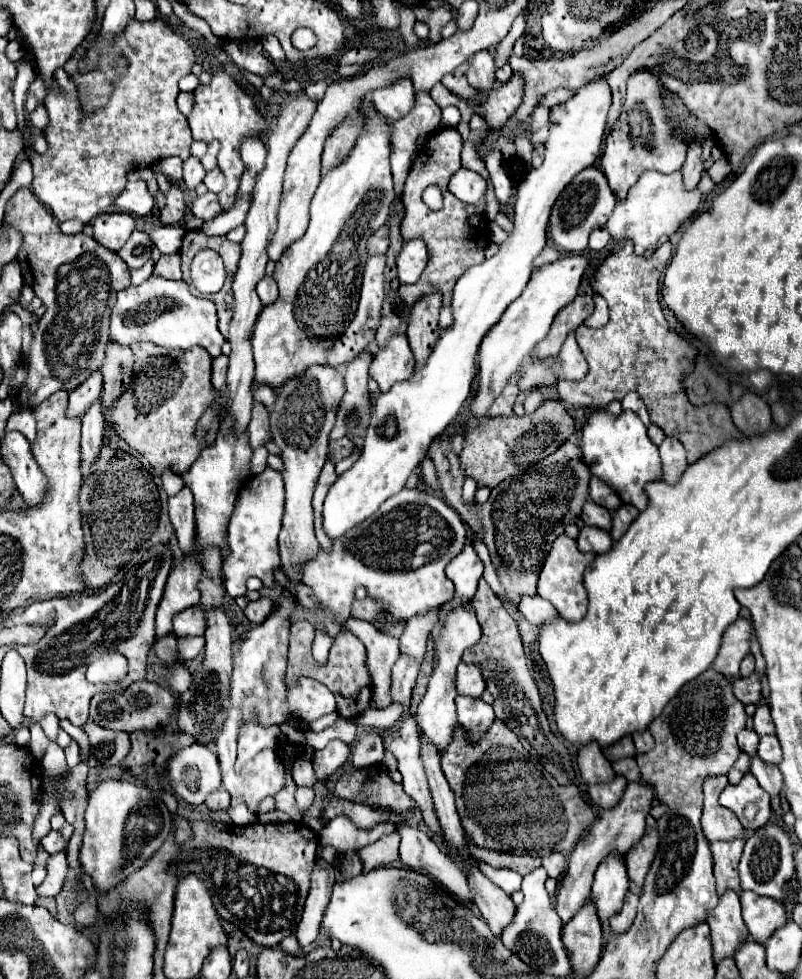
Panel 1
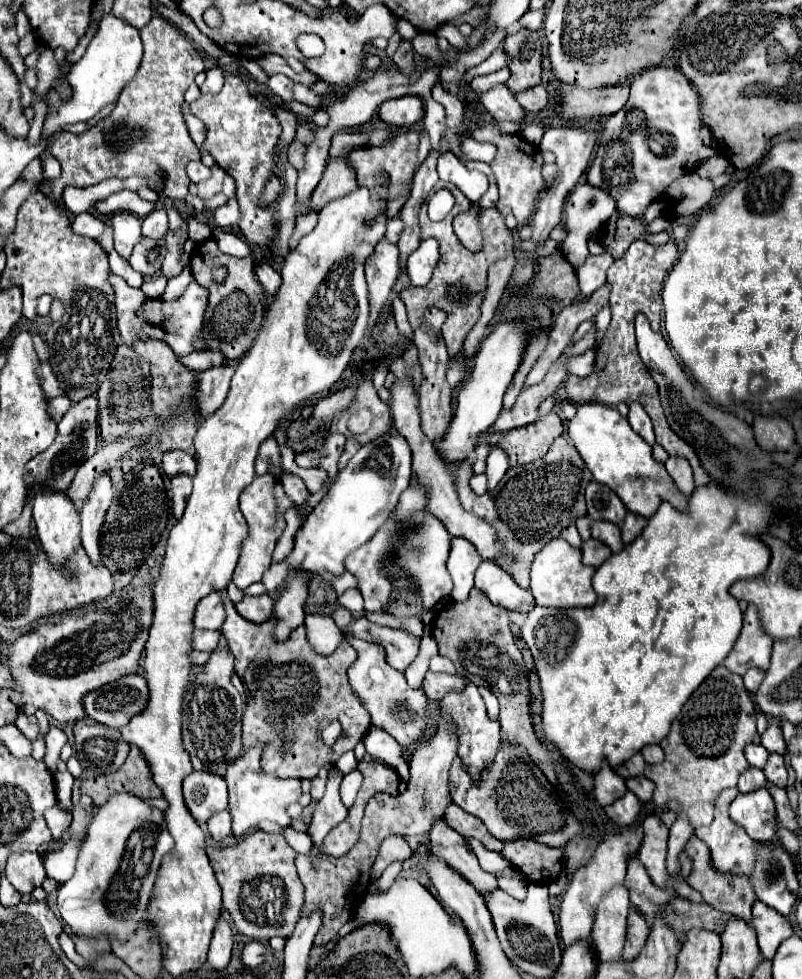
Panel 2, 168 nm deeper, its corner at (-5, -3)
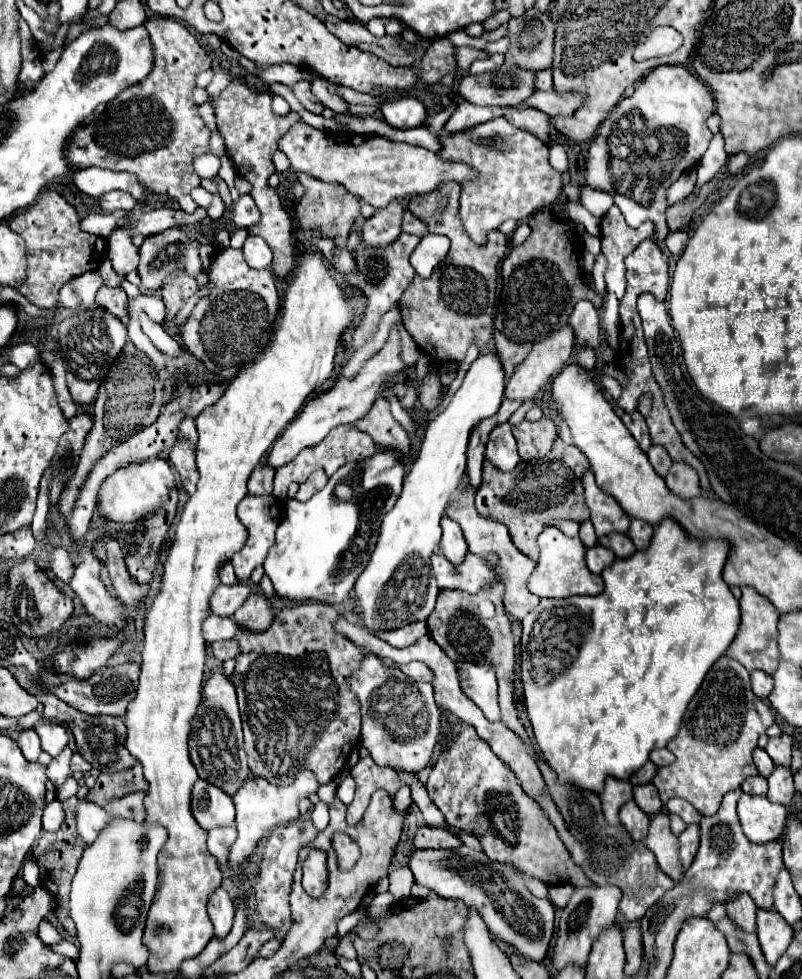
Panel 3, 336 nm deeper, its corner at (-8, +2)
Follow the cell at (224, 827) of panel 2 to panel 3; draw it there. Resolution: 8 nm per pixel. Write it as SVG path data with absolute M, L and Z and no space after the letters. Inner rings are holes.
M235 826L215 828L213 832L209 832L207 846L209 846L209 852L217 858L219 868L223 868L223 866L227 864L227 858L229 858L229 848L231 848L231 844L233 844L235 836L237 836Z

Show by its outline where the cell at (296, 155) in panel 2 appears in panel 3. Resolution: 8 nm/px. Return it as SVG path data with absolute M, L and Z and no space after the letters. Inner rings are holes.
M301 120L293 124L289 132L279 140L279 150L287 154L293 172L305 172L321 182L341 184L373 208L383 208L395 198L405 200L409 196L433 192L441 182L461 182L475 176L469 166L445 162L421 146L391 142L383 136L323 132Z

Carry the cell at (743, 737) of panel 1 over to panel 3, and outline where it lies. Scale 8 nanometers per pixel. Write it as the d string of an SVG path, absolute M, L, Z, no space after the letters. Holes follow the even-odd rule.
M757 748L757 750L753 752L753 760L755 760L755 766L757 766L759 774L765 776L765 778L769 778L771 772L773 772L773 768L775 768L775 764L773 764L773 760L767 756L767 752L761 750L761 748Z

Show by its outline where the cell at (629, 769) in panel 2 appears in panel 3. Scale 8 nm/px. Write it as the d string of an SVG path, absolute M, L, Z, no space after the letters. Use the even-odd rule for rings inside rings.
M649 760L641 770L637 770L633 776L631 776L631 784L633 786L637 786L637 784L649 784L651 780L653 780L653 776L655 776L655 772L657 772L657 766Z

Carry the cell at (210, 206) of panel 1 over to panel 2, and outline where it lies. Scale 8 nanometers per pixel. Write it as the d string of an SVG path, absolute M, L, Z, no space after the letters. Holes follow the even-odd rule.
M230 199L226 205L212 211L212 221L218 227L234 227L238 223L238 219L240 219L240 211L238 211L236 199Z

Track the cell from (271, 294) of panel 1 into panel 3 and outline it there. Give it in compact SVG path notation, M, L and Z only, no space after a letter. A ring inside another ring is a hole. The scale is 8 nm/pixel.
M253 234L247 236L247 240L243 244L243 254L245 254L245 260L251 268L261 270L261 268L271 266L271 248L259 236L253 236Z

